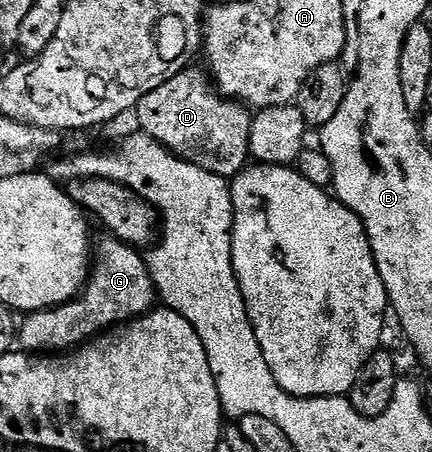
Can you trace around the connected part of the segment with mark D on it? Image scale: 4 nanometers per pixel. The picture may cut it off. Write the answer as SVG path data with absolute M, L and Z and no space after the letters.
M181 70L154 88L154 92L142 96L134 117L140 121L139 129L143 133L161 142L177 158L185 158L198 168L206 168L206 172L231 180L249 165L254 114L243 102L225 98L210 81L209 75L201 70Z

